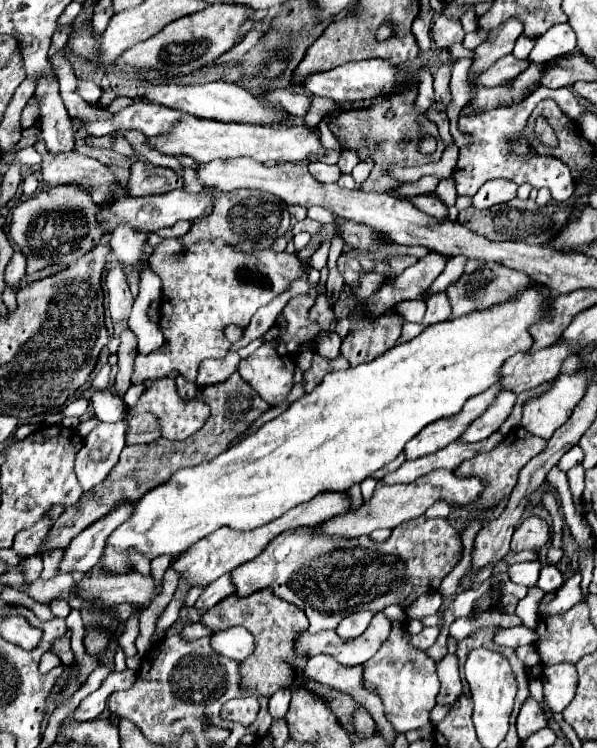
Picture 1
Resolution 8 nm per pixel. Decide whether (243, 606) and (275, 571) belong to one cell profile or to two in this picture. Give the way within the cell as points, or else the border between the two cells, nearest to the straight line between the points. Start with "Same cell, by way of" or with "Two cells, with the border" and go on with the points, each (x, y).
Two cells, with the border (235, 594), (240, 597), (247, 597), (260, 589), (272, 588), (276, 597), (297, 605), (297, 608), (300, 608), (307, 618)

